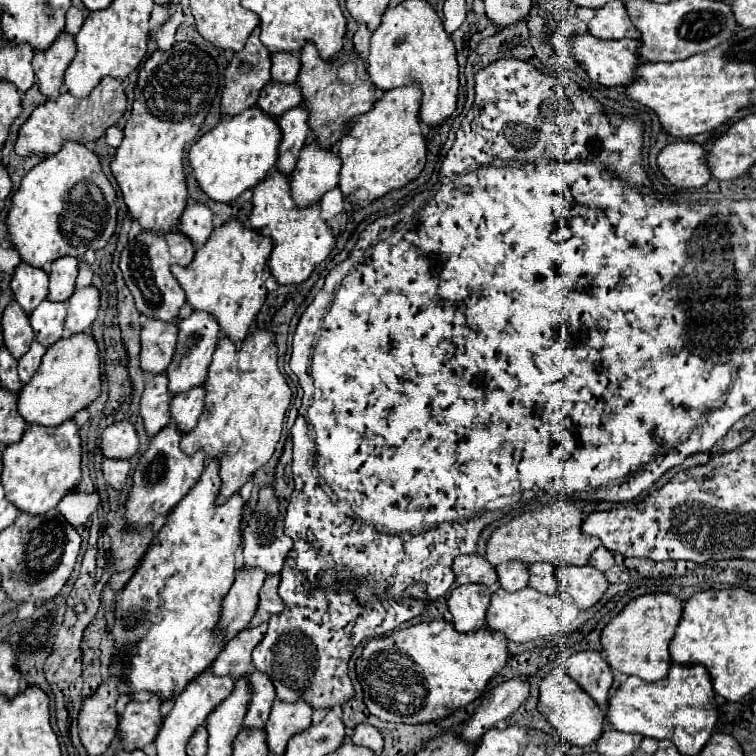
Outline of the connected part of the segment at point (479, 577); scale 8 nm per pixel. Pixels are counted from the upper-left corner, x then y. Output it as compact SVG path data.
M468 554L468 556L456 556L452 570L456 576L466 574L470 578L470 582L474 584L484 584L484 586L494 586L498 576L496 570L488 564L486 558L478 556L478 554Z

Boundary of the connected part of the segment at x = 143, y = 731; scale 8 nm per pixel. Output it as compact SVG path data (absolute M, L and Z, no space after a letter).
M152 696L146 702L130 700L126 710L118 718L118 732L120 732L120 746L122 750L130 752L134 748L144 748L146 744L154 742L160 730L160 698Z

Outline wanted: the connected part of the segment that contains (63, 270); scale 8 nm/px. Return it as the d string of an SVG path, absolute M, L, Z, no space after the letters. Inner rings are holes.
M58 258L50 266L50 302L66 302L74 294L74 280L78 276L78 260L76 258Z

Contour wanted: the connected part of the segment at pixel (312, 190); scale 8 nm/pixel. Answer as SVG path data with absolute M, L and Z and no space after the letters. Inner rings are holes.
M314 142L304 146L298 164L290 176L292 200L298 208L312 206L320 198L338 186L340 158L336 152L318 148Z

